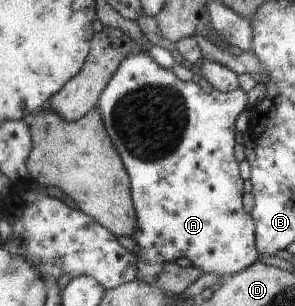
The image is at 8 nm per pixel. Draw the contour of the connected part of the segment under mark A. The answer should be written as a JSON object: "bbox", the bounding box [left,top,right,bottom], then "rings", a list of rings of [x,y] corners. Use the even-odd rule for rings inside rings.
{"bbox":[96,51,258,285],"rings":[[[148,51],[137,52],[130,55],[130,59],[126,59],[126,63],[122,63],[122,71],[118,71],[118,75],[114,76],[114,83],[110,83],[110,87],[106,88],[106,95],[102,95],[102,103],[97,103],[96,107],[101,112],[104,119],[106,131],[110,131],[110,139],[114,139],[114,143],[118,143],[118,151],[122,155],[124,167],[128,172],[129,178],[132,180],[131,198],[137,213],[137,229],[134,231],[134,240],[136,241],[136,256],[140,262],[140,272],[137,278],[148,285],[156,285],[158,281],[157,267],[163,264],[176,262],[180,257],[186,257],[194,267],[201,269],[201,273],[216,273],[223,277],[229,277],[244,271],[248,266],[258,259],[257,249],[257,229],[256,221],[252,215],[248,215],[242,209],[242,177],[238,173],[238,163],[234,159],[234,147],[236,147],[236,139],[234,139],[234,121],[236,117],[248,109],[246,107],[246,93],[238,88],[234,91],[222,92],[213,89],[210,93],[204,93],[193,80],[180,81],[174,74],[172,69],[166,69],[157,63]]]}

